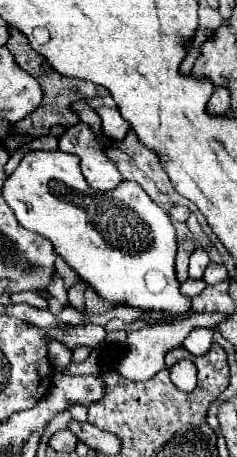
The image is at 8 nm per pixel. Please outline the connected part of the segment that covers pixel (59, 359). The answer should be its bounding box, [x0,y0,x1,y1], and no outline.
[49,340,71,372]

